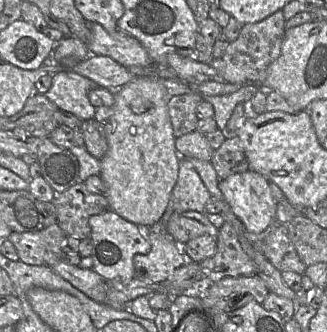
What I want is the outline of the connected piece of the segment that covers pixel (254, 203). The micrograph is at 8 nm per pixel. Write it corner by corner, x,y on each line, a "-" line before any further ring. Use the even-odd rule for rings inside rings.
248,170
220,179
219,188
226,203
241,220
247,232
259,234
276,221
277,202
274,200
269,180
257,172

